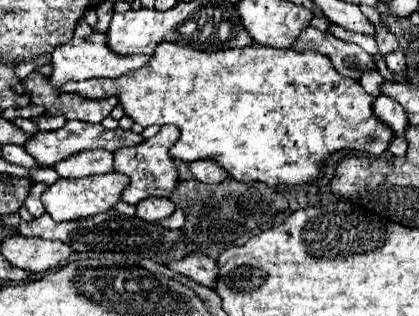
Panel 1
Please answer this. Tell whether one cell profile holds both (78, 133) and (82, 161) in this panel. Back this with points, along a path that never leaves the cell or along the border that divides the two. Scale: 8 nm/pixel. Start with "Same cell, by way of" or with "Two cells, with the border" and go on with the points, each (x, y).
Two cells, with the border (53, 167), (56, 163), (59, 163), (61, 160), (67, 159), (69, 156), (75, 155), (77, 152), (90, 151), (90, 149), (103, 149), (113, 153)

